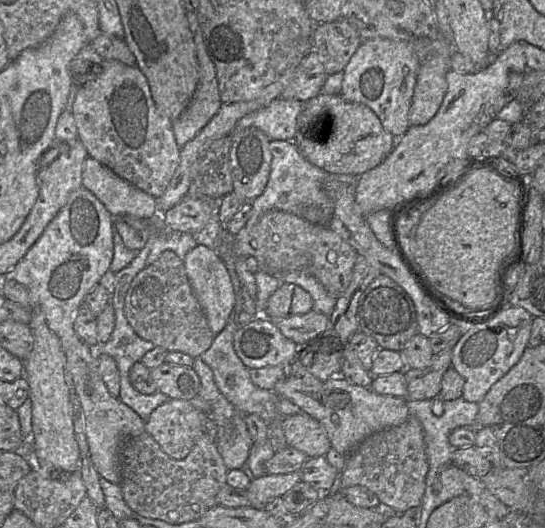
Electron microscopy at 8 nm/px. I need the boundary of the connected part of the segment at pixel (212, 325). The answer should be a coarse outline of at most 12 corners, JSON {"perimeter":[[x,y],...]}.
{"perimeter":[[197,244],[183,263],[212,333],[236,302],[227,268]]}

